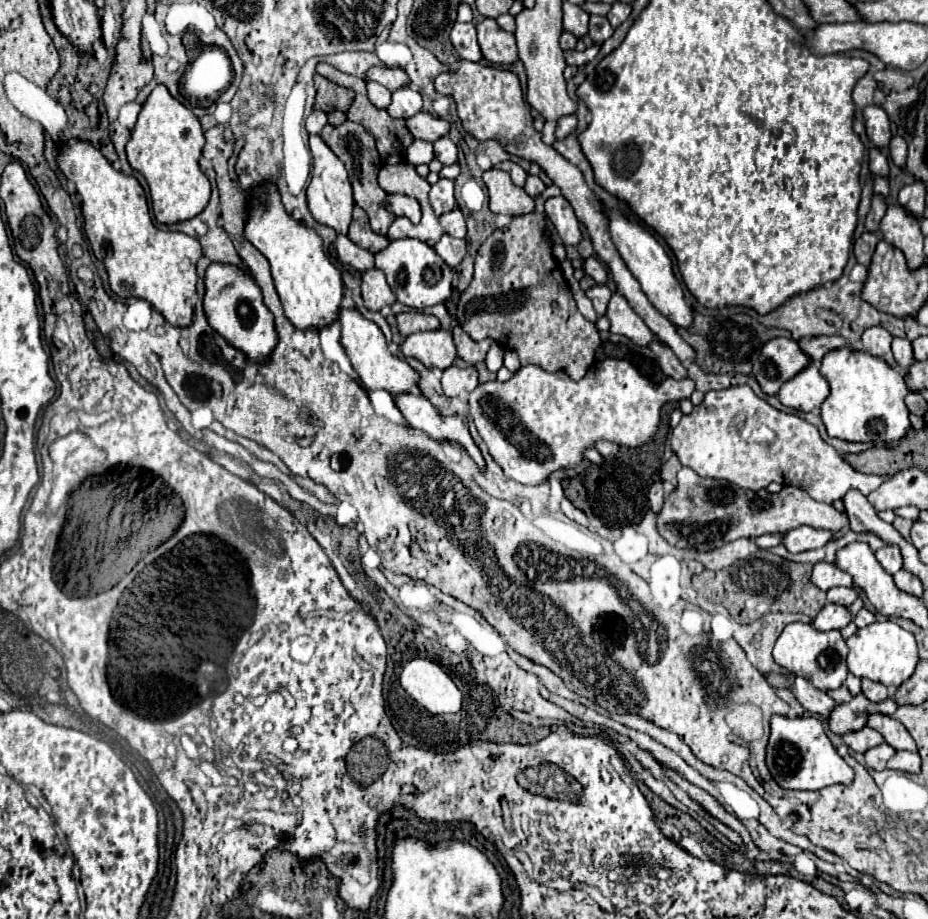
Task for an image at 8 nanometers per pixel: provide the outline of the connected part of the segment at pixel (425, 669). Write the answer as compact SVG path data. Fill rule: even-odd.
M415 658L406 664L406 689L411 698L417 698L421 706L425 706L431 713L457 713L461 710L461 692L453 684L453 680L431 660Z

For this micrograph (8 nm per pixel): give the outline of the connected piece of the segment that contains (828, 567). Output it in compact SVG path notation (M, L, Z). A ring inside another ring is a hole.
M817 562L813 566L813 576L811 576L811 582L821 588L821 590L829 590L829 588L835 588L835 586L847 586L851 588L853 586L853 580L847 572L839 570L835 564L827 564L827 562Z

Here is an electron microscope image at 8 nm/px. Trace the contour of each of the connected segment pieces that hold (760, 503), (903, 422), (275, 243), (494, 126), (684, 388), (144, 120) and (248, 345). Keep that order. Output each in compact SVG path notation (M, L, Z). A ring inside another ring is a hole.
M689 468L679 470L679 486L665 500L663 510L657 514L657 528L661 536L677 546L691 550L713 550L729 544L737 538L757 538L763 534L785 534L799 526L811 526L817 530L839 530L849 524L847 514L835 510L831 504L817 502L801 488L783 486L781 492L771 494L767 490L741 490L731 482L701 478Z
M841 348L841 350L829 350L825 358L821 360L821 374L829 382L829 396L821 404L821 418L829 432L829 436L847 440L847 442L877 442L877 444L897 444L909 430L909 410L905 406L905 396L909 394L901 374L893 370L887 362L881 358L875 358L863 350L853 348Z
M261 182L249 190L245 238L269 260L285 316L295 328L319 328L337 320L345 288L341 274L323 254L321 236L285 210L275 182Z
M463 60L461 66L455 72L439 74L435 78L435 90L455 98L457 114L459 114L459 118L463 122L463 128L469 134L473 134L477 140L497 140L509 154L525 158L525 160L535 162L535 164L541 166L541 170L553 180L553 184L557 184L561 188L561 194L573 206L575 216L587 228L587 232L589 232L589 236L593 240L593 248L595 248L597 256L609 266L609 270L613 274L613 280L619 286L619 292L623 292L623 296L627 298L631 308L645 320L645 324L659 336L659 340L665 342L677 354L677 358L681 362L685 362L687 356L695 358L693 348L677 334L675 326L651 306L647 296L641 292L639 282L633 278L633 274L627 270L625 262L617 254L617 250L615 250L615 246L613 246L613 242L609 238L609 232L607 232L607 220L603 216L603 206L601 206L599 198L585 184L585 178L583 178L581 170L577 166L573 166L569 160L565 160L553 146L547 146L547 144L541 142L541 134L533 128L533 118L529 114L529 104L523 98L519 78L513 72L507 72L507 70L497 70L497 68L491 68L491 66L481 66L477 62Z
M615 358L595 362L581 380L571 380L565 372L551 374L541 370L539 366L523 366L507 382L495 380L479 384L469 394L469 412L473 416L479 436L489 448L489 454L503 468L505 476L527 486L537 486L543 484L555 470L579 466L585 458L583 452L587 448L593 448L599 440L617 442L619 446L629 448L639 448L651 442L661 422L661 408L667 402L681 402L683 398L691 398L693 390L695 382L691 378L679 382L667 378L663 384L653 386L627 360Z
M157 86L139 112L131 140L127 142L127 158L149 184L151 206L159 224L195 218L207 206L211 186L199 168L203 146L205 136L197 116L173 98L165 86Z
M211 264L205 274L203 310L209 326L217 334L221 334L229 342L229 346L241 350L245 358L249 358L249 362L253 364L269 362L269 354L277 346L275 322L273 322L273 314L263 304L261 288L247 272L229 264Z

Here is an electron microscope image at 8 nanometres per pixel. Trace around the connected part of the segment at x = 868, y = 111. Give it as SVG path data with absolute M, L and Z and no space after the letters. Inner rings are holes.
M871 104L863 110L863 116L865 116L865 128L867 128L867 136L869 136L871 144L877 146L879 150L887 152L889 140L891 140L891 130L889 130L889 118L887 118L885 110Z

